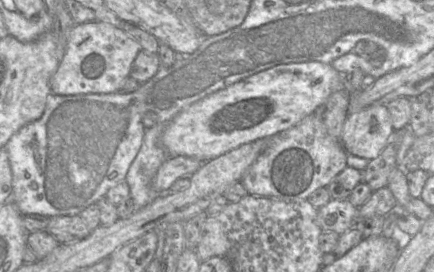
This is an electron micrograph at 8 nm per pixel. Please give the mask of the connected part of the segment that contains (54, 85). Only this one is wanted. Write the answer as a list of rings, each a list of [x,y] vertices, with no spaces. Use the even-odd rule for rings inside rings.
[[[97,20],[75,24],[63,58],[50,79],[51,91],[57,95],[121,92],[141,49],[134,38],[112,24]]]

